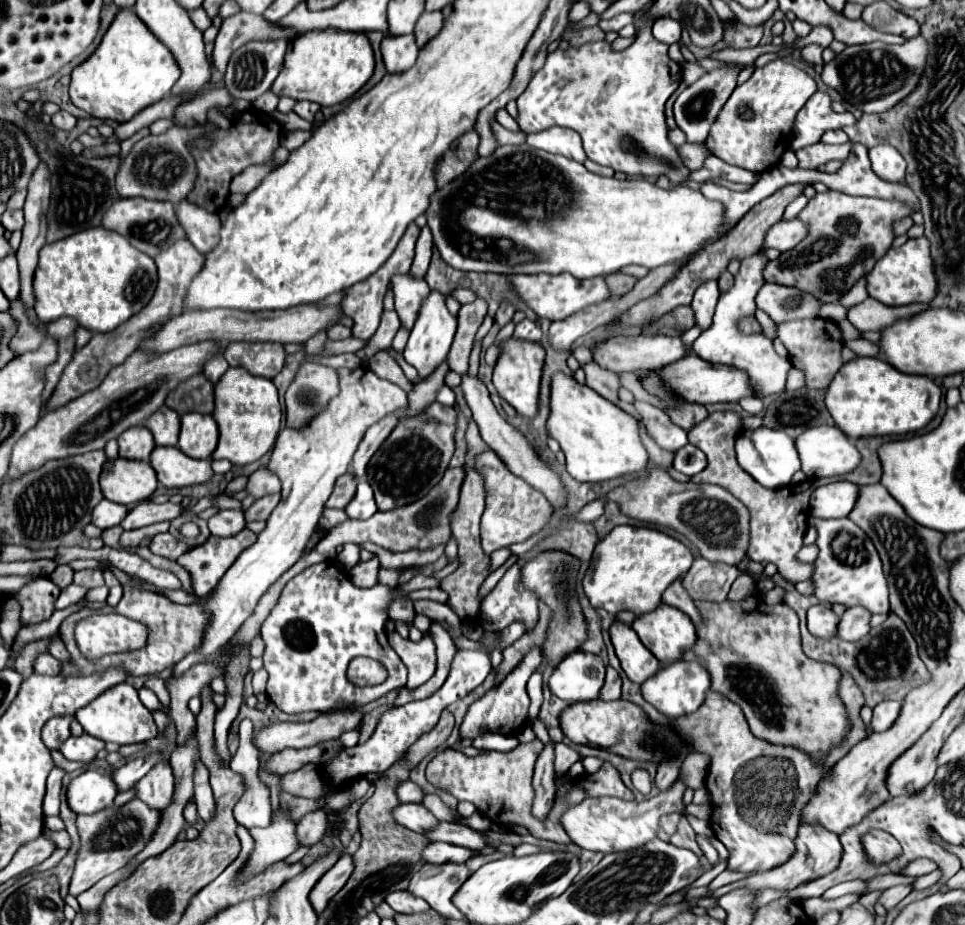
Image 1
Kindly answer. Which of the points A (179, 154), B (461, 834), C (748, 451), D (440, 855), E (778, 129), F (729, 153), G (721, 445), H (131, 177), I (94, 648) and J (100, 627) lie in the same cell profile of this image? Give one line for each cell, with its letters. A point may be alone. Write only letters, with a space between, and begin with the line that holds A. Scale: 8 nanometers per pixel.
A H
B
C
D
E F
G
I J

